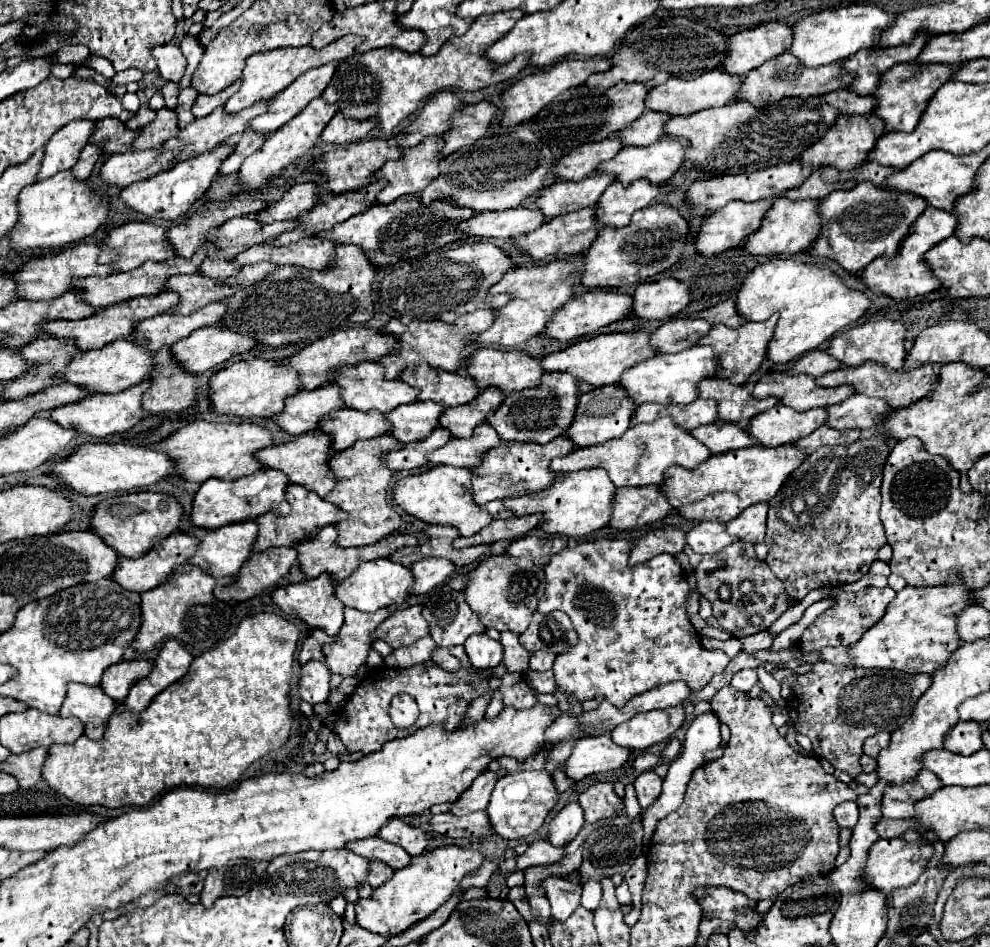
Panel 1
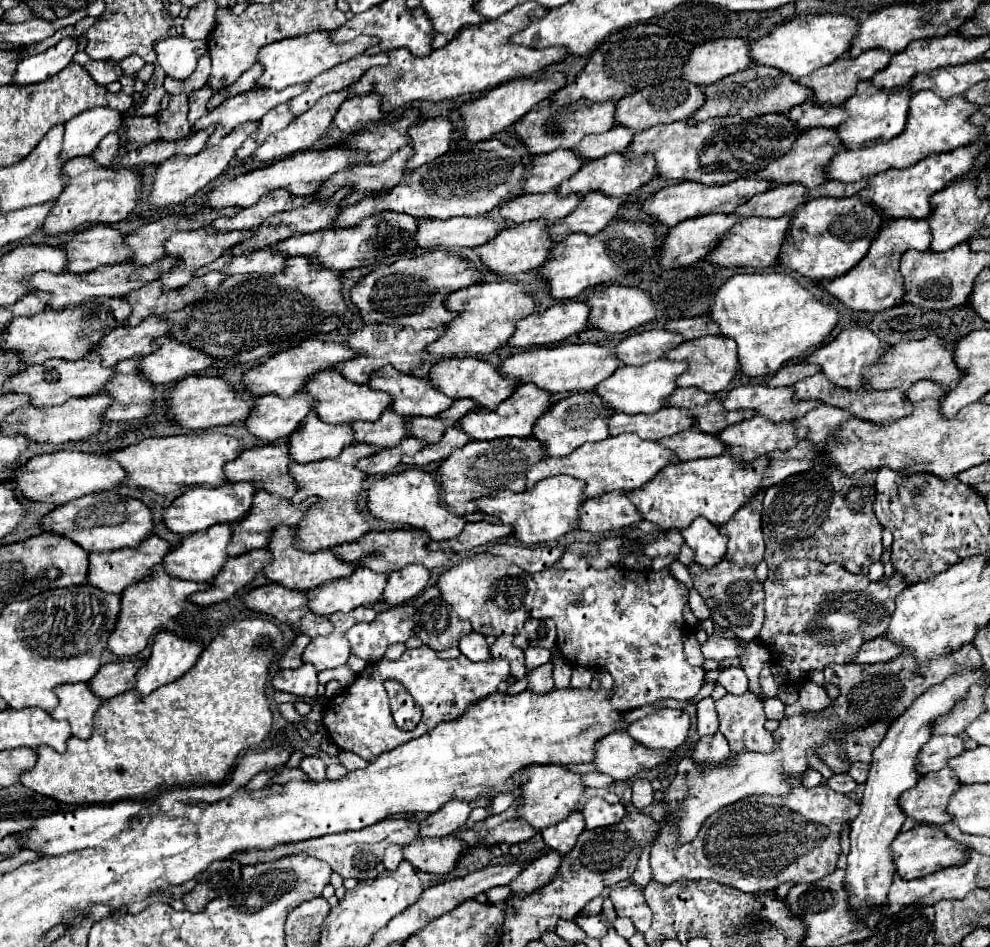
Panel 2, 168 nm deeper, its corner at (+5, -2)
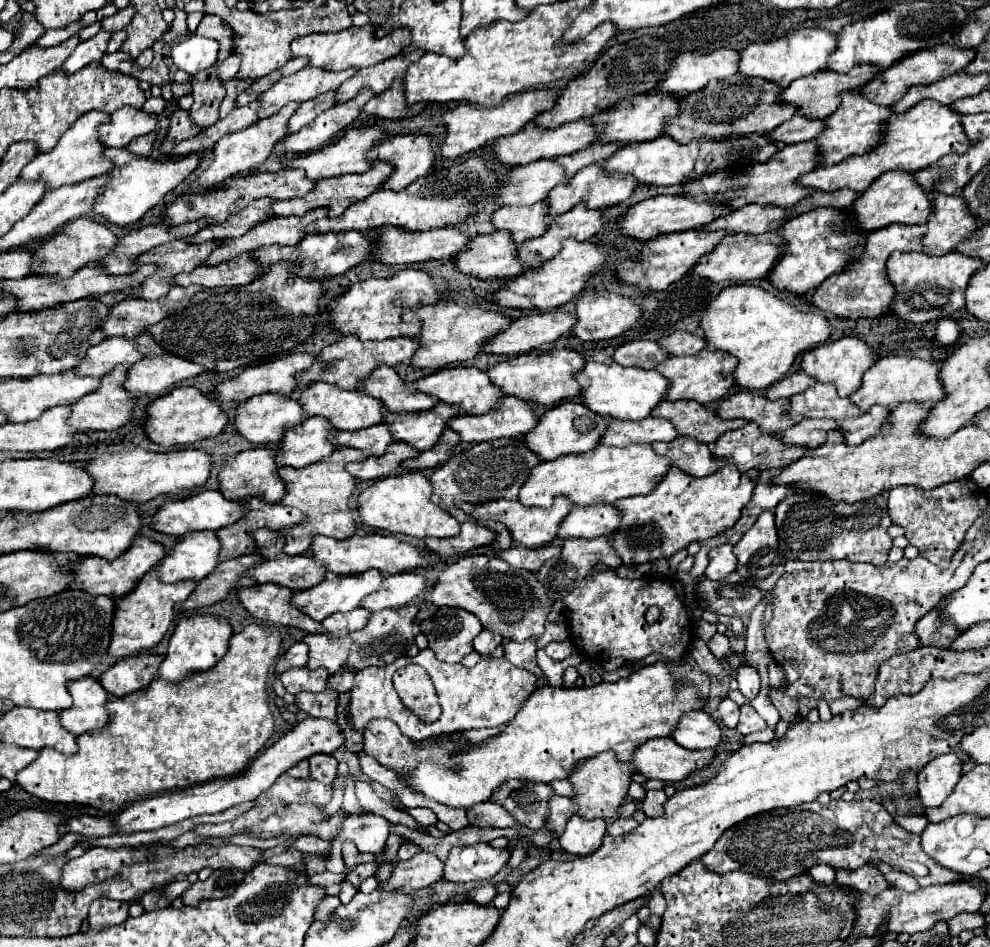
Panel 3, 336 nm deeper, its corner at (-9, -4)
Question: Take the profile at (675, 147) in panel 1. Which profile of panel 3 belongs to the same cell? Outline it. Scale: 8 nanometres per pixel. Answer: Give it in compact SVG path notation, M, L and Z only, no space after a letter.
M591 164L587 168L581 168L567 184L559 184L549 192L549 198L545 200L547 208L549 208L549 216L559 216L567 210L571 210L573 206L577 206L579 202L583 202L587 208L609 208L613 204L619 204L623 200L627 200L633 190L637 188L635 178L627 176L627 174L605 174L603 168L599 164Z

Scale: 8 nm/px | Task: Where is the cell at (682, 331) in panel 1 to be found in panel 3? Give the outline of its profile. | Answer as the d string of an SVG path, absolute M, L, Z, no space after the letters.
M633 340L627 344L621 344L613 352L613 360L621 366L637 366L643 370L651 370L657 364L661 364L669 354L653 340Z

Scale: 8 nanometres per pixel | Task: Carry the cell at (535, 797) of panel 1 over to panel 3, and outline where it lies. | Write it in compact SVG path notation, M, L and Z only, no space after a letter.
M603 752L597 754L585 762L581 762L575 770L575 774L569 776L575 796L573 800L579 804L579 816L593 820L593 818L615 818L619 814L619 808L627 800L627 790L631 786L631 776L635 774L635 766L631 762L615 760L615 752Z

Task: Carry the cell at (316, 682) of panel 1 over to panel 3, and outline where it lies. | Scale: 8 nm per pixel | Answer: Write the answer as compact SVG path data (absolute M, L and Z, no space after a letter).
M291 668L279 676L289 694L299 692L321 692L327 686L327 670L309 670L309 668Z

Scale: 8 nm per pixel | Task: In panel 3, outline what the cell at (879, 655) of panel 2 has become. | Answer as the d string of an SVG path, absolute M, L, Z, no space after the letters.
M931 610L917 622L915 632L921 638L923 646L937 648L949 648L951 642L959 636L959 632L955 632L955 624L939 624L939 616L935 616L935 610Z

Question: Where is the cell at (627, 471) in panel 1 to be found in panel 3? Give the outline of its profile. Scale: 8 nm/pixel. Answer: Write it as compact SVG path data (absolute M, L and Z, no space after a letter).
M599 444L583 454L567 454L551 462L541 462L539 468L531 472L531 480L523 484L517 500L523 506L547 508L553 504L555 496L563 494L575 506L611 504L619 498L647 494L669 468L669 460L665 456L655 456L651 444L631 444L625 448Z

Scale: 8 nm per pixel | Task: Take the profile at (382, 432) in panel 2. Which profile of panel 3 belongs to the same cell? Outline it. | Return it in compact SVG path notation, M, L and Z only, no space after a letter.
M375 424L369 428L357 430L357 432L333 432L331 434L331 444L357 448L367 456L369 454L381 456L391 442L393 442L393 438L385 424Z

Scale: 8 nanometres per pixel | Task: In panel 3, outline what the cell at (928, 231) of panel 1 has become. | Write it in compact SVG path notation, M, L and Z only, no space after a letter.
M891 224L881 230L869 232L867 234L867 250L863 250L863 260L859 260L859 264L851 264L851 268L847 268L847 272L839 272L839 276L829 276L813 292L811 304L819 310L831 312L837 318L849 318L849 320L877 318L877 316L885 314L893 300L893 294L895 294L895 288L887 280L887 272L885 272L887 258L895 250L899 250L899 252L921 252L923 250L921 238L905 240L903 232L905 232L905 228L901 228L901 224Z

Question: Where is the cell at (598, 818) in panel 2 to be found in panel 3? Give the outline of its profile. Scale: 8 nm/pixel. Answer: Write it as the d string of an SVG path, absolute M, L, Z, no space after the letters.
M615 818L615 822L607 828L607 834L609 836L625 836L625 834L629 834L633 828L637 826L637 822L635 822L635 818Z

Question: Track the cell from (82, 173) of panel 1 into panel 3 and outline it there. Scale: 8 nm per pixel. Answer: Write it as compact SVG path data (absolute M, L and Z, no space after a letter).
M155 132L145 134L145 136L139 136L139 138L135 138L127 148L129 148L131 152L139 154L139 156L149 156L149 154L151 154L151 150L153 150L155 138L157 138L157 134L155 134Z

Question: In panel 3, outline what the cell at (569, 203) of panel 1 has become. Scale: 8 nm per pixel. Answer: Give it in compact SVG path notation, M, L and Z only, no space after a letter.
M537 202L531 206L501 206L491 222L497 230L511 232L511 238L519 244L527 238L541 236L547 230L549 216L545 202Z

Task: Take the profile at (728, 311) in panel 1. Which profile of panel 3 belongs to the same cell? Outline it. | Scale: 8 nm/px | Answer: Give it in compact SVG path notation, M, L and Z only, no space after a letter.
M673 332L665 338L661 338L659 344L671 356L693 356L707 346L707 342L701 336L695 336L695 334L689 334L689 332Z

